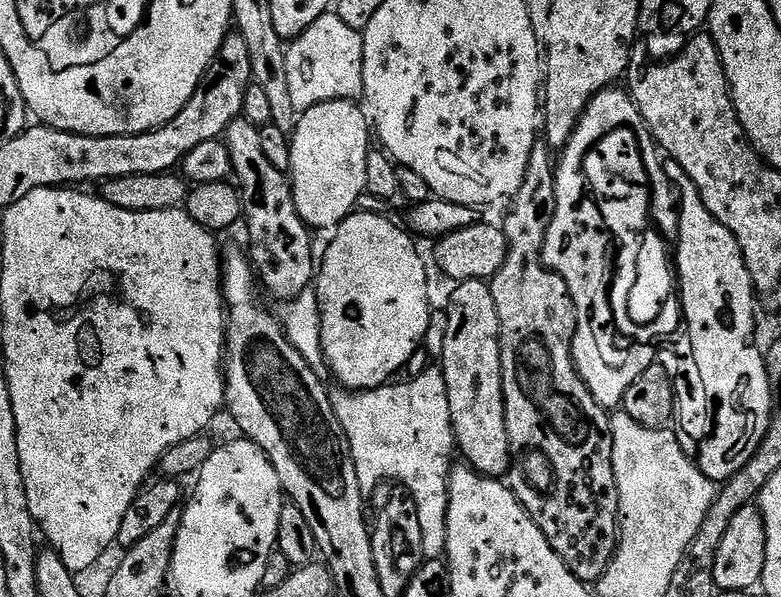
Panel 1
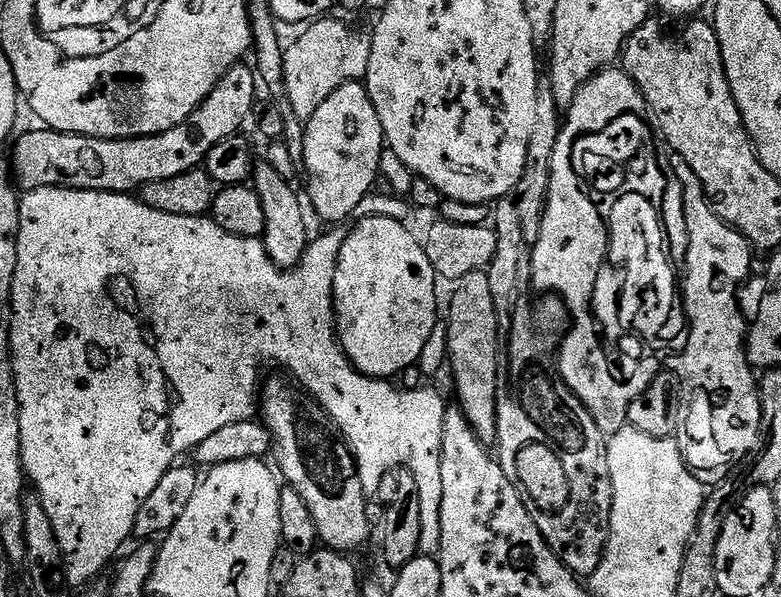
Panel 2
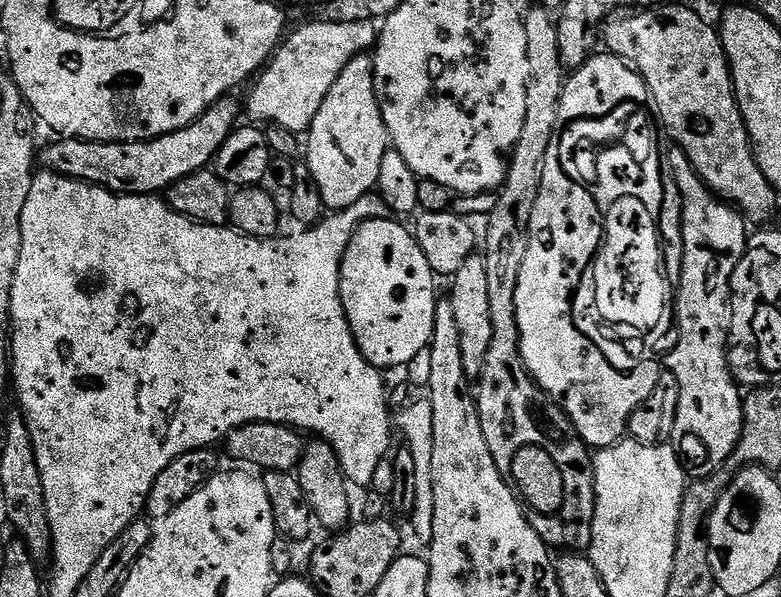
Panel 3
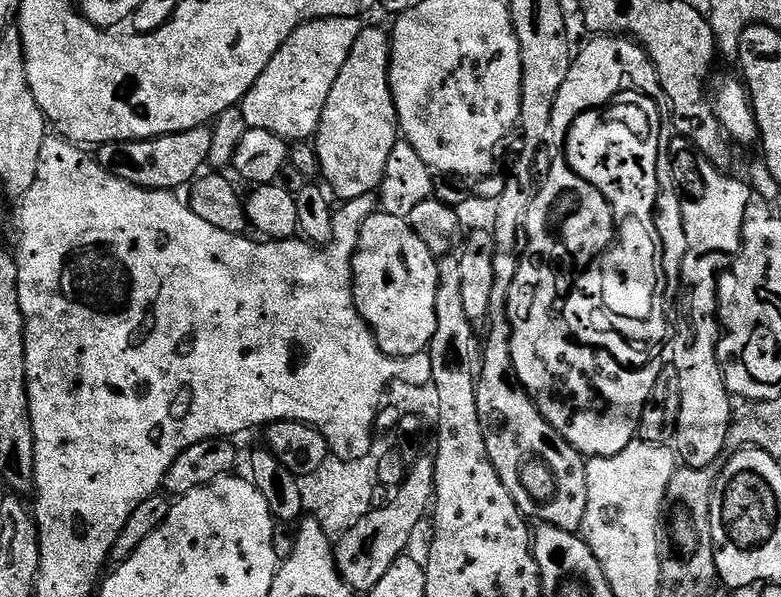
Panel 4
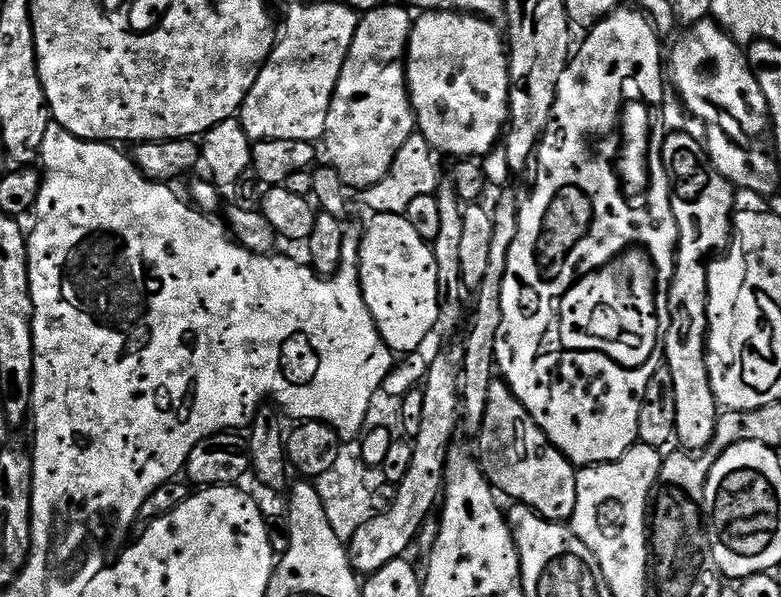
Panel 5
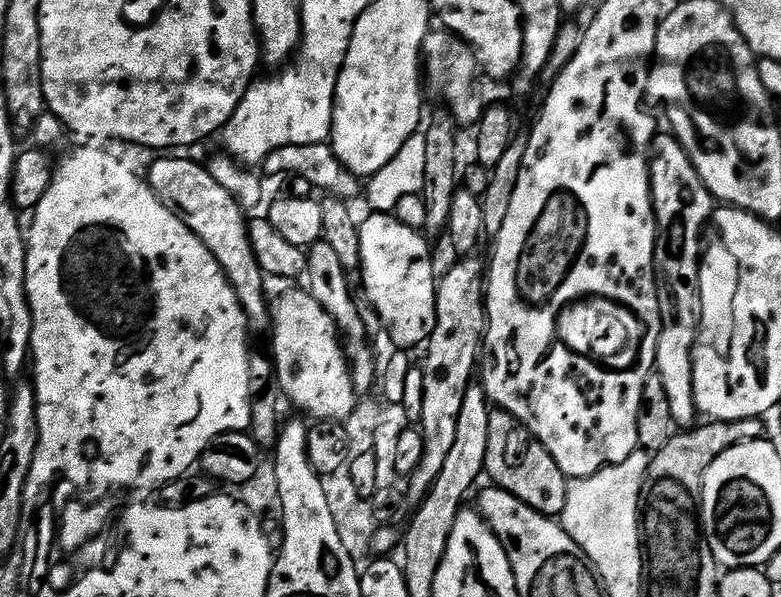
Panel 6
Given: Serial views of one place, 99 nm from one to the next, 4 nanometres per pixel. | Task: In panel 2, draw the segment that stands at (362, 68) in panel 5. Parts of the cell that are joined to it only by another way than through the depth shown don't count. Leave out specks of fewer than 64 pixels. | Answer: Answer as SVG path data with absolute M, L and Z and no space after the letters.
M351 80L348 84L338 86L338 90L334 90L334 94L330 94L330 98L326 98L326 102L322 102L322 106L318 106L318 110L312 116L307 117L306 127L304 129L304 152L302 155L302 168L308 171L308 196L312 199L312 208L324 220L329 220L329 225L336 226L339 220L344 220L347 216L357 215L360 212L360 204L364 201L365 196L373 191L372 188L376 184L376 176L381 175L380 160L386 151L386 141L384 131L382 130L382 122L378 118L378 110L374 106L374 102L370 98L367 87L359 80Z

